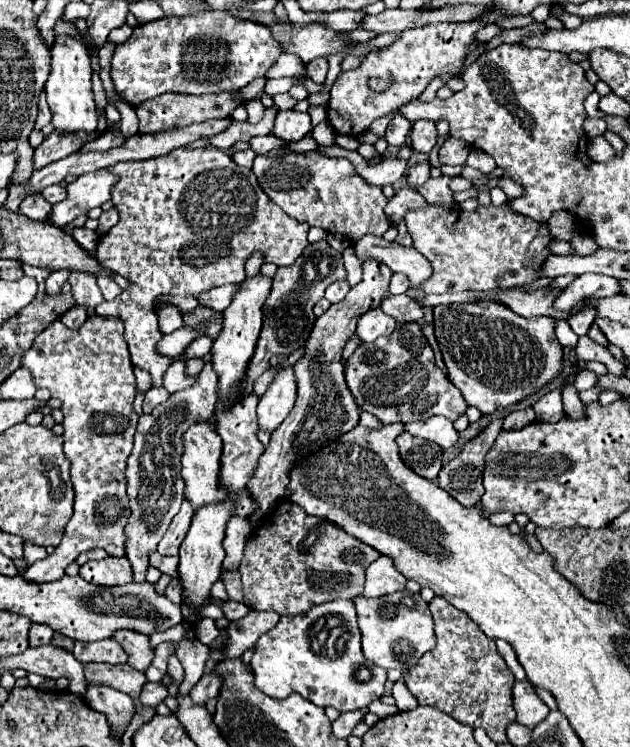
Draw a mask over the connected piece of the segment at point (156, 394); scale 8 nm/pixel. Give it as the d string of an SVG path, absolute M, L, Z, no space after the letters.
M161 386L161 388L151 388L147 394L145 394L145 398L143 398L143 412L147 414L147 412L151 412L151 408L155 408L155 404L161 404L163 400L167 400L167 396L169 396L169 392Z

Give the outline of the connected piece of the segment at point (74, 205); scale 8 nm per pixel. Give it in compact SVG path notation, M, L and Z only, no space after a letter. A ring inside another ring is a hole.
M109 168L77 176L77 180L67 186L67 198L53 206L51 224L65 226L77 216L87 214L91 208L97 208L103 202L111 200L111 192L117 182L119 176L113 174Z

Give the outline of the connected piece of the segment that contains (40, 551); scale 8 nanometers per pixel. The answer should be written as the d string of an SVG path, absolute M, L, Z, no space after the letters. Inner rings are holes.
M25 542L25 562L33 564L41 558L47 558L47 550L43 546L37 546L33 542Z

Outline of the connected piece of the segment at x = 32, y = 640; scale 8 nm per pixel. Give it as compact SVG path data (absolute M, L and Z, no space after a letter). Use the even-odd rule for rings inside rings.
M33 624L29 632L29 646L47 646L51 642L53 628L47 624Z

